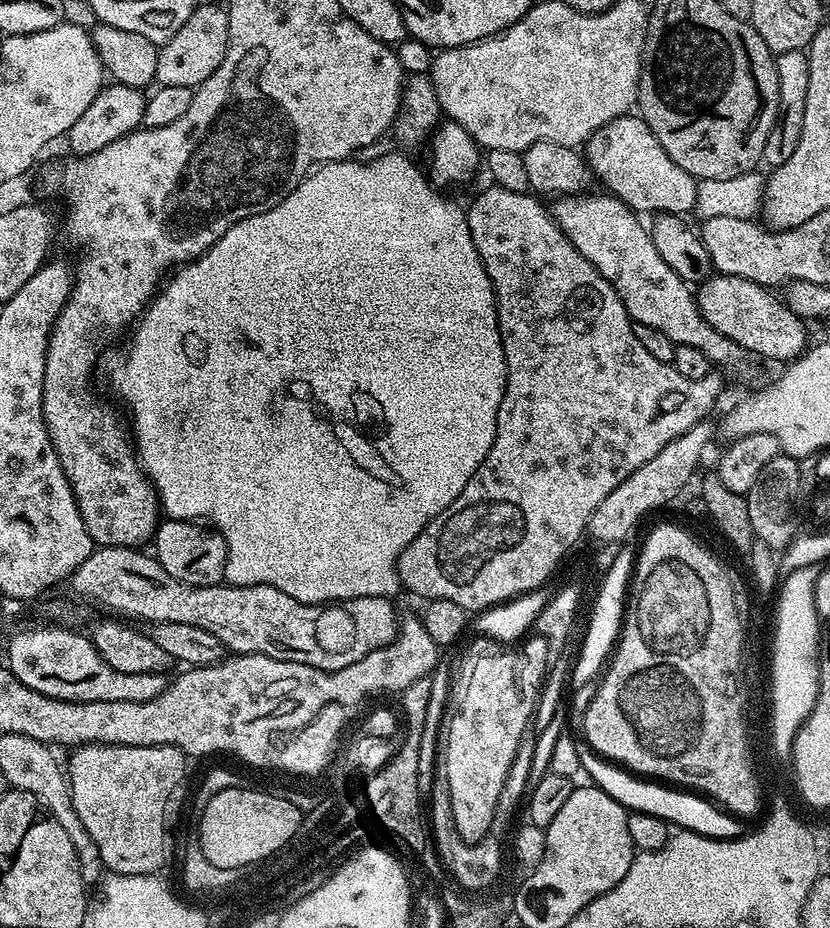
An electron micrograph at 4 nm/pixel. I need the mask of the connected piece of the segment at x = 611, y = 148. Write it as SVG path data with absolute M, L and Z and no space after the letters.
M629 114L614 118L606 126L599 128L594 135L588 139L588 143L583 145L583 155L588 161L589 168L597 181L605 184L607 191L613 196L617 196L627 208L631 208L637 214L652 212L651 214L667 214L670 216L684 216L691 213L696 207L696 185L698 183L695 176L686 174L666 150L662 150L662 142L654 138L654 130L646 126L646 122L638 114Z

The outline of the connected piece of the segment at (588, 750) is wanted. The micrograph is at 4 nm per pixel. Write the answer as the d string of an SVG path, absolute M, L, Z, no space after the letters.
M586 742L578 743L578 758L581 771L593 779L591 780L593 785L618 801L627 811L657 815L673 827L719 840L739 839L745 833L746 828L743 826L745 823L711 799L684 788L633 774L613 761L605 760Z

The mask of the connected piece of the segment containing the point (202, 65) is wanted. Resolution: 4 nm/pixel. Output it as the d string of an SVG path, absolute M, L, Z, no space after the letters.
M197 3L196 9L182 22L182 28L174 38L158 48L158 70L155 83L159 86L184 86L193 90L199 88L226 58L226 46L230 38L230 22L227 7L216 4Z

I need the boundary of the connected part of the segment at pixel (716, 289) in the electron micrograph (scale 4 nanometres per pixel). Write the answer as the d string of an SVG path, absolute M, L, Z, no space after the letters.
M713 274L695 289L698 310L706 322L726 334L730 342L738 342L753 357L765 356L768 360L791 362L803 356L809 347L808 332L805 321L801 320L790 306L773 289L763 288L750 278L734 278Z

